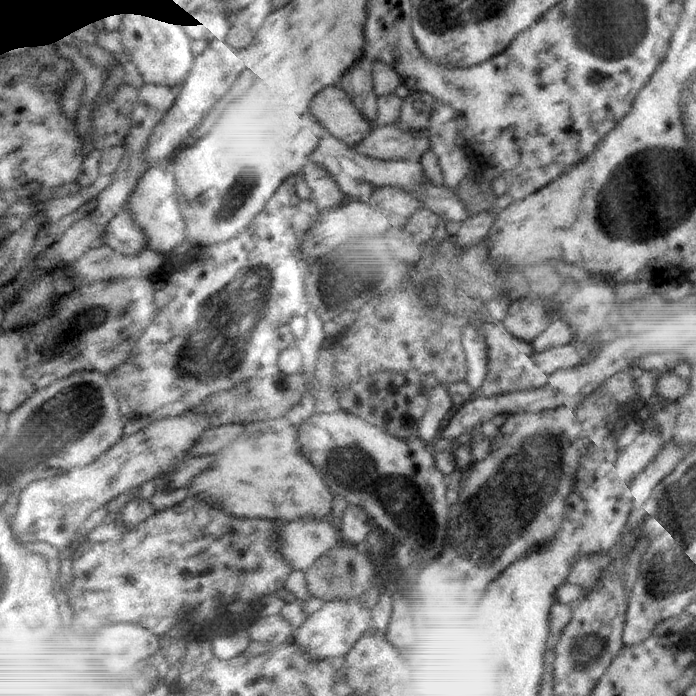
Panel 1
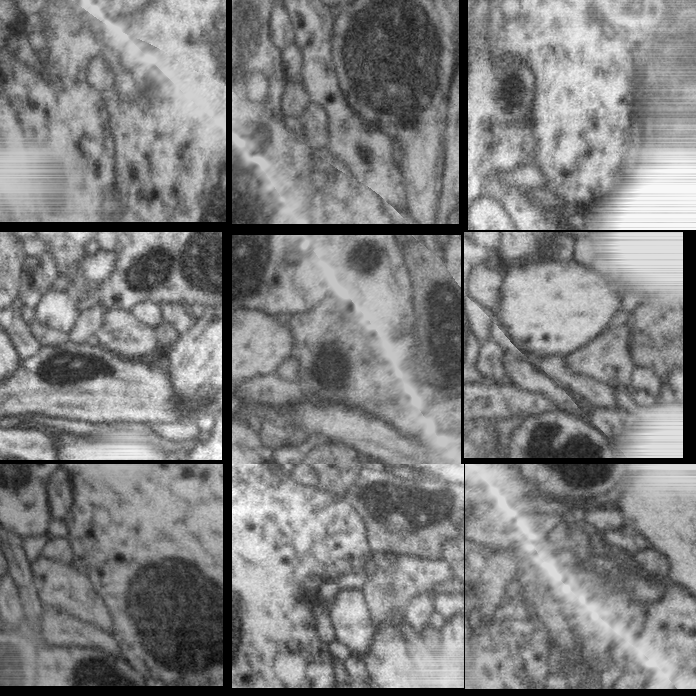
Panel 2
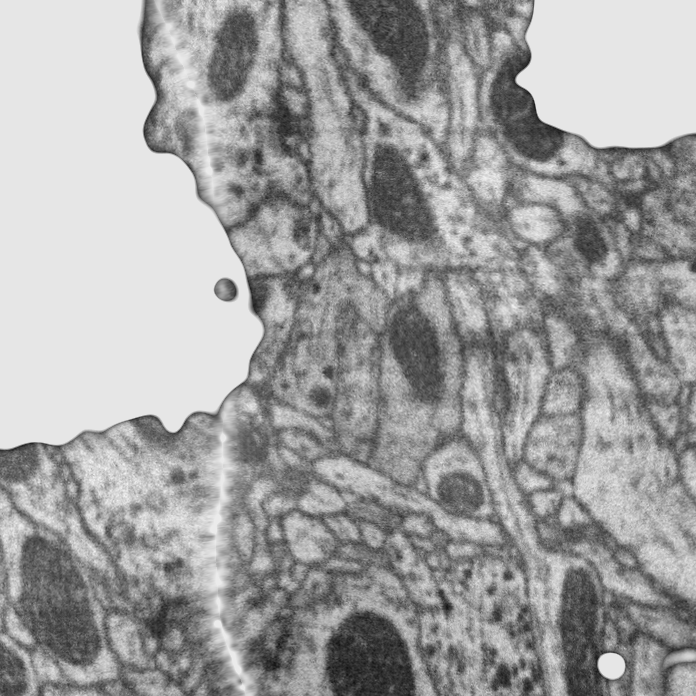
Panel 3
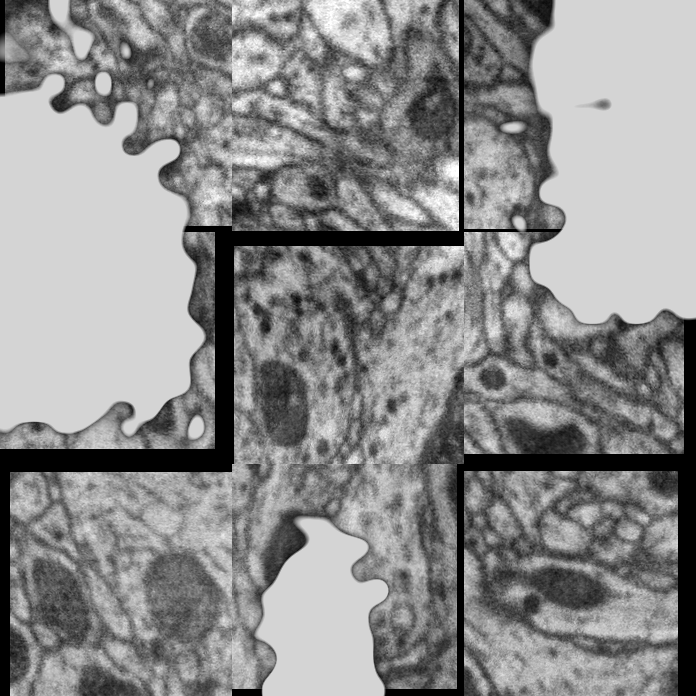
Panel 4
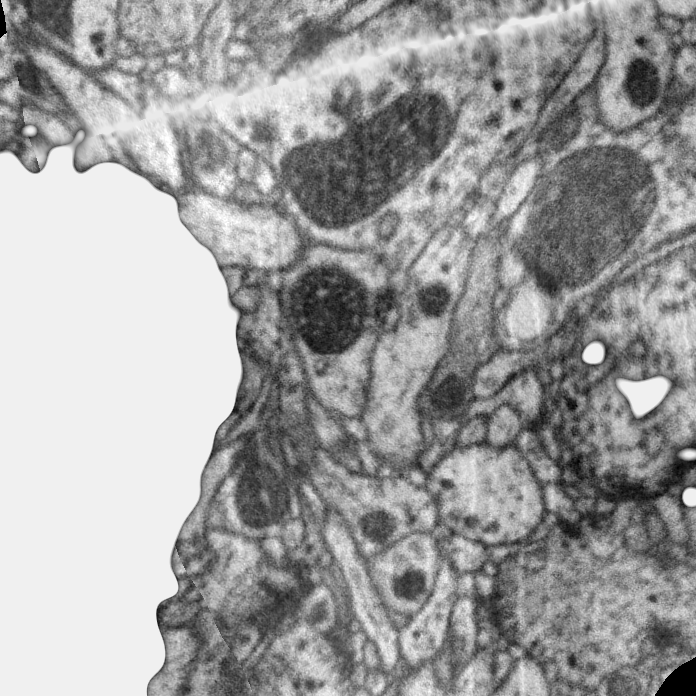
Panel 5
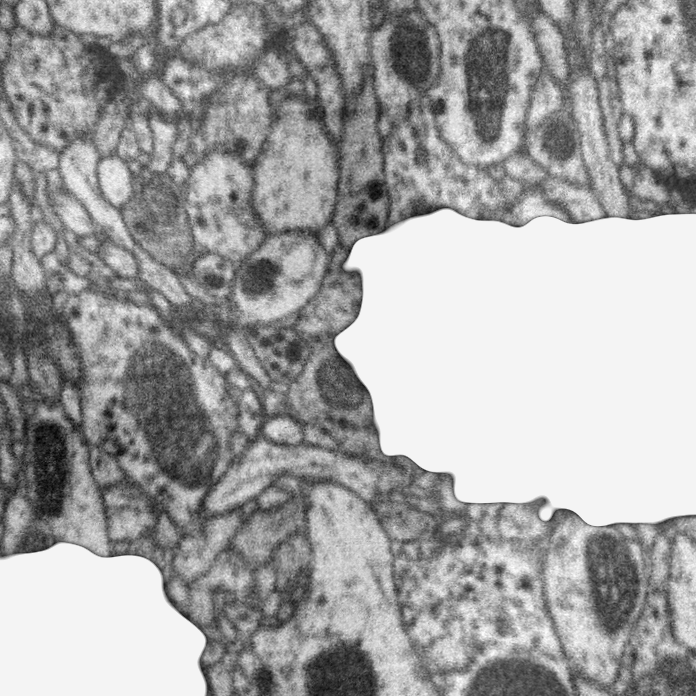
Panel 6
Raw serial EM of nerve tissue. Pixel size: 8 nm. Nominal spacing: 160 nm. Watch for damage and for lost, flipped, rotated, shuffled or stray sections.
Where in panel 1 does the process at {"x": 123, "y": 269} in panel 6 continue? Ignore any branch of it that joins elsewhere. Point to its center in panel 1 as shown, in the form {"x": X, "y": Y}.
{"x": 400, "y": 632}

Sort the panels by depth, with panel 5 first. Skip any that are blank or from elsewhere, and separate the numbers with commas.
5, 2, 4, 3, 1, 6

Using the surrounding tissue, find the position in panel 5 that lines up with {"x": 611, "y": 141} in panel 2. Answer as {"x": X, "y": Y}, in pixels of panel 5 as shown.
{"x": 672, "y": 446}

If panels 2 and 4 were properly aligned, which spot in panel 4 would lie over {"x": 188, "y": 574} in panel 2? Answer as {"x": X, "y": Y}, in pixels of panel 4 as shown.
{"x": 188, "y": 569}

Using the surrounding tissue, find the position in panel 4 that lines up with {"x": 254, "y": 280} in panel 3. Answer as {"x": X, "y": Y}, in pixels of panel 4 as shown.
{"x": 235, "y": 64}

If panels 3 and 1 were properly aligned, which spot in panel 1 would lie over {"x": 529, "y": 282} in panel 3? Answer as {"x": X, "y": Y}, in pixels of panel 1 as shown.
{"x": 245, "y": 205}

